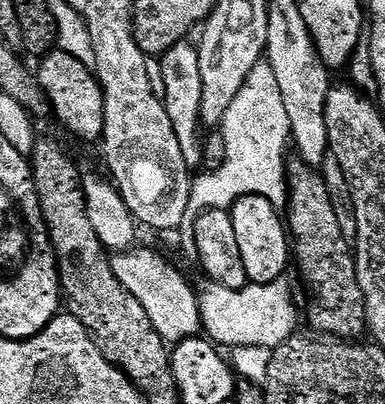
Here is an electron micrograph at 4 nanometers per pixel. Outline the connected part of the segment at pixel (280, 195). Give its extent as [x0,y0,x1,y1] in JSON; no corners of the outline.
[190,63,290,218]

